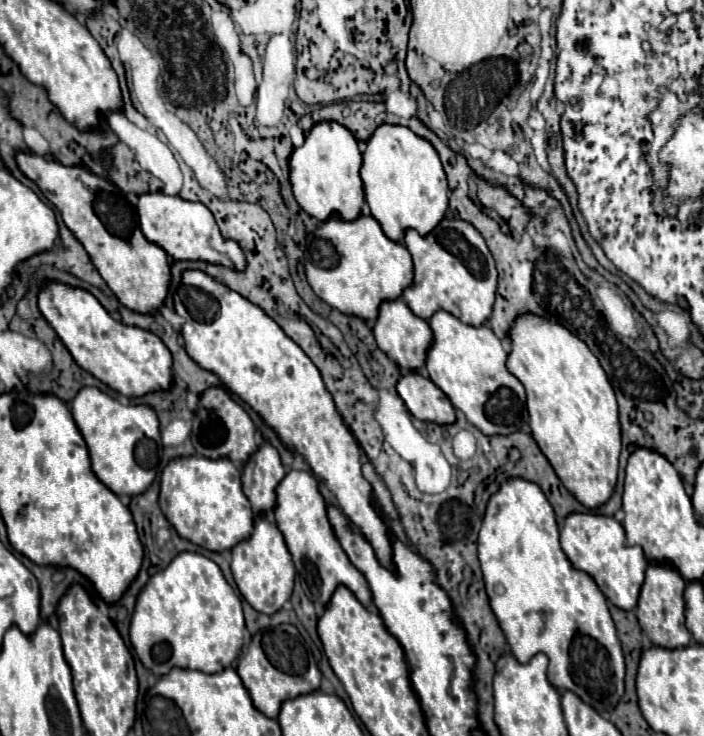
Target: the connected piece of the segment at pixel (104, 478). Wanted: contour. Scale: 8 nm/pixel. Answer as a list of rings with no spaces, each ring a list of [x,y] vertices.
[[[85,386],[71,402],[75,424],[79,426],[91,456],[95,476],[115,494],[141,494],[149,488],[157,474],[157,460],[161,448],[159,420],[151,406],[123,406],[119,400],[101,392],[95,386]]]

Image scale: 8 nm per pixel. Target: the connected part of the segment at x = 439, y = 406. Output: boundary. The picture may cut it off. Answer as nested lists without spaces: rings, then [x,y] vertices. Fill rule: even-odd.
[[[409,372],[401,376],[397,382],[397,392],[417,420],[437,424],[455,422],[455,408],[451,406],[449,398],[445,398],[445,392],[421,372]]]

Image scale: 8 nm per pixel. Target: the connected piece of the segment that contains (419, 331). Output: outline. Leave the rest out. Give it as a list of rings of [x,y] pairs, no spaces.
[[[385,300],[379,306],[379,316],[373,324],[373,334],[377,346],[403,370],[421,370],[421,362],[425,362],[425,346],[429,346],[429,322],[415,316],[411,308],[401,300]]]

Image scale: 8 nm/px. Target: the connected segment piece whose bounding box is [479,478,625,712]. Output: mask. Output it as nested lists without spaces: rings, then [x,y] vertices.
[[[523,478],[505,480],[489,498],[479,532],[479,562],[487,596],[519,662],[543,652],[549,658],[553,686],[579,694],[597,712],[607,712],[623,694],[621,644],[607,598],[587,572],[573,568],[559,537],[555,512],[543,490]]]

